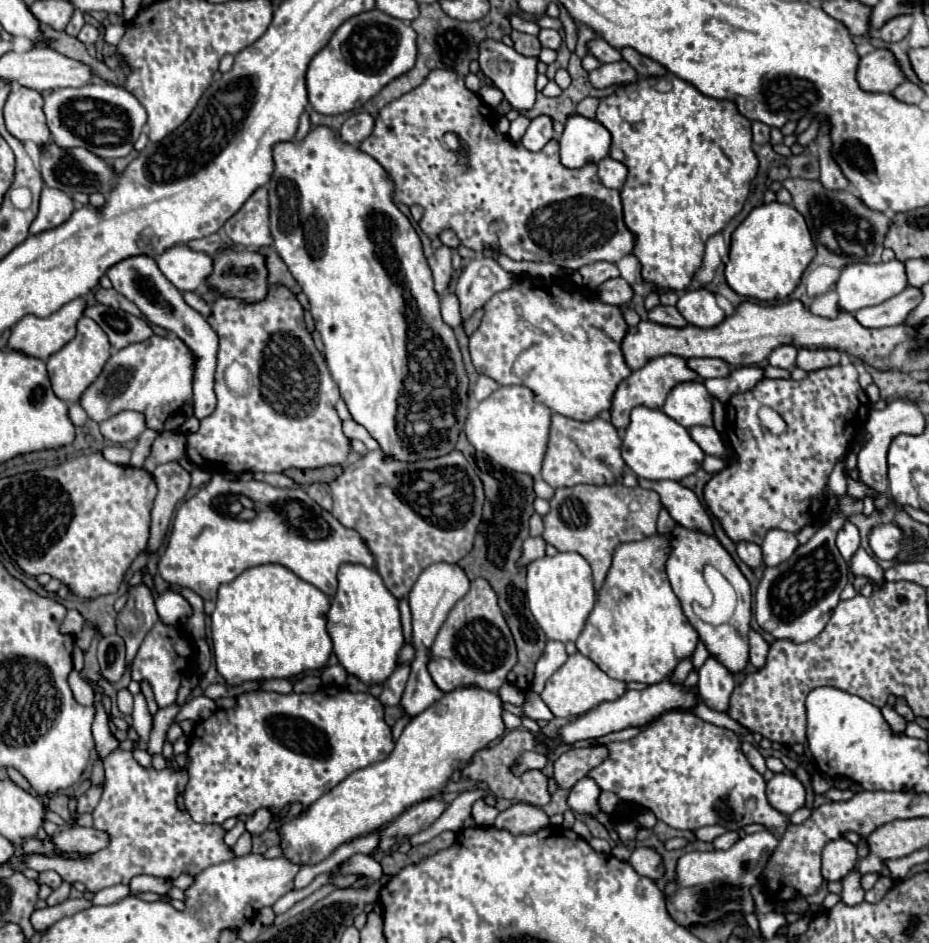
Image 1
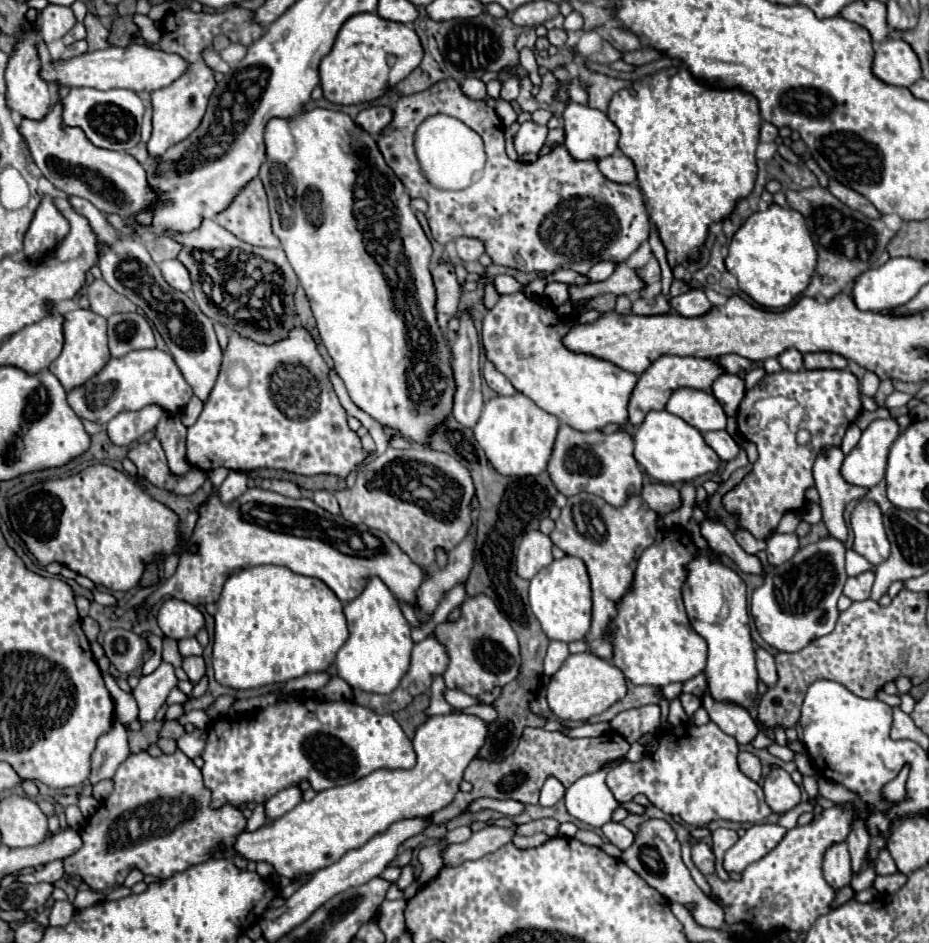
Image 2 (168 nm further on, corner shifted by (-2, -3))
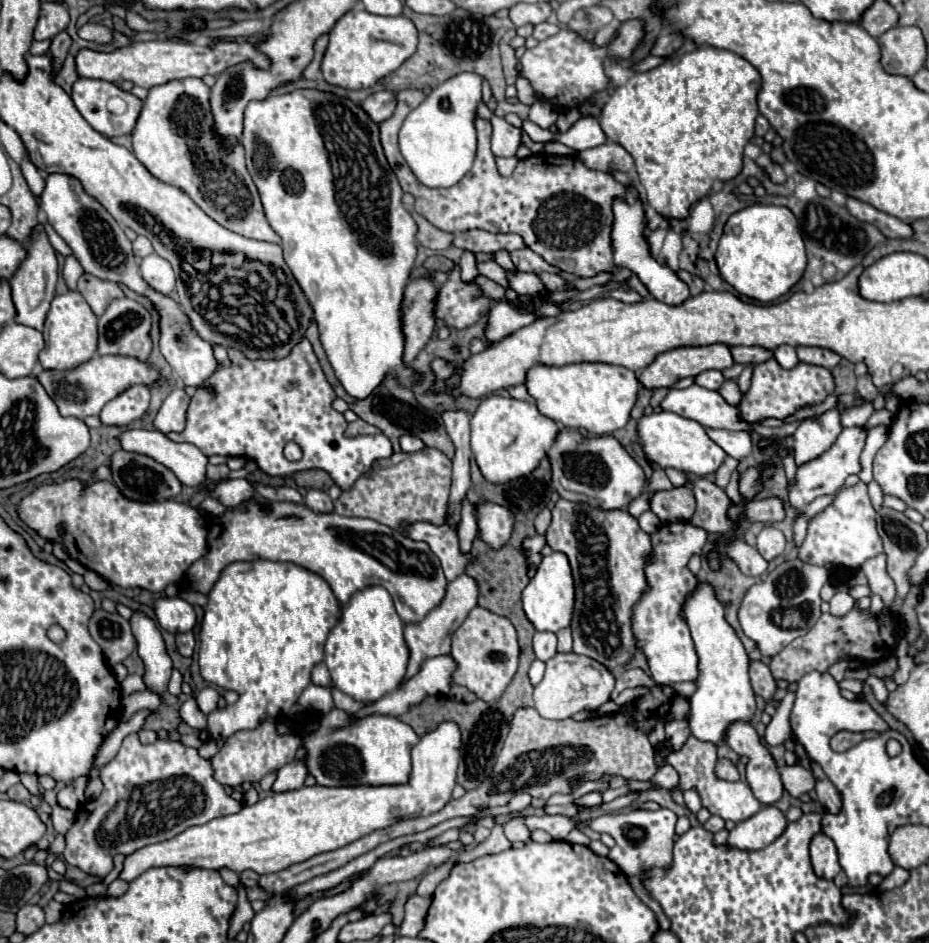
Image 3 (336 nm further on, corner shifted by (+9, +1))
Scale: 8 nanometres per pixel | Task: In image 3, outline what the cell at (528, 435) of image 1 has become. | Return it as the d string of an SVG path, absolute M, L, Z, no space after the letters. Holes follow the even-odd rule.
M487 395L471 417L471 451L487 481L505 483L529 475L547 455L557 431L557 423L541 415L535 403L503 395Z

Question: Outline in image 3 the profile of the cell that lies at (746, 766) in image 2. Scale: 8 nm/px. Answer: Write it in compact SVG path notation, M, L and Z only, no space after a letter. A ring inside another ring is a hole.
M719 759L715 771L717 771L717 775L721 779L727 779L727 781L739 781L741 779L737 765L733 761L729 761L729 759Z

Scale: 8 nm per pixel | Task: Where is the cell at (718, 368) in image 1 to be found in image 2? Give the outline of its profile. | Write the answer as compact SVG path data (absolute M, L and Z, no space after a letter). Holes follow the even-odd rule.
M724 355L718 359L718 363L724 367L726 373L744 373L754 367L754 363L750 359L740 357L740 355Z

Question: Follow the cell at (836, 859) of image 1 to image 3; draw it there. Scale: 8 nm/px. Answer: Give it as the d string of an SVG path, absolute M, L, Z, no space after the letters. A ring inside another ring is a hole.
M817 833L811 841L811 863L817 877L823 879L833 879L841 871L837 847L825 833Z

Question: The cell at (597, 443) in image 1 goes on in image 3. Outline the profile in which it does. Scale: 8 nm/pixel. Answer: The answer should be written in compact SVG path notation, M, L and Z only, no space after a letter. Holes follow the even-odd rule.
M561 429L555 437L553 447L547 453L551 465L551 483L555 491L571 501L595 499L595 507L601 509L623 509L631 499L643 493L645 473L623 449L613 435L583 437L579 431Z

